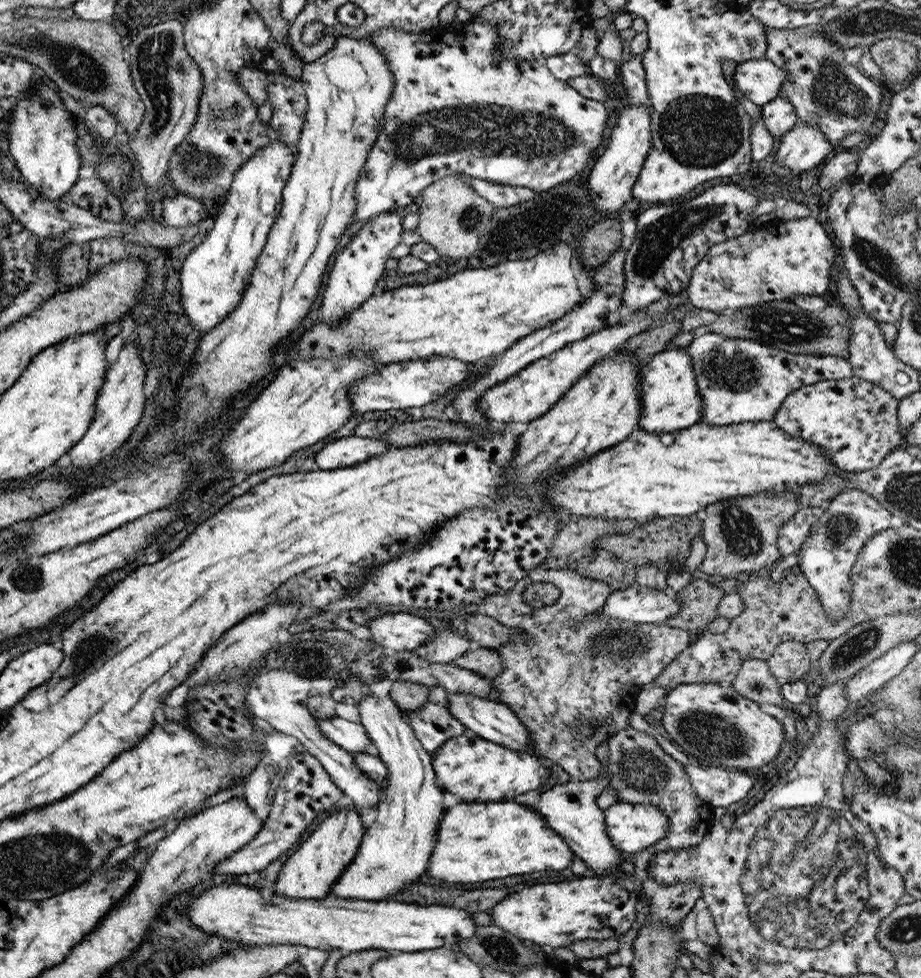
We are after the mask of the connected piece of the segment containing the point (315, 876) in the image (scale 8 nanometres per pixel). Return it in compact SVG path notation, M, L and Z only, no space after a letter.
M333 809L300 847L292 855L285 857L283 868L275 880L275 893L304 900L329 898L332 885L354 860L365 830L358 812L352 809Z

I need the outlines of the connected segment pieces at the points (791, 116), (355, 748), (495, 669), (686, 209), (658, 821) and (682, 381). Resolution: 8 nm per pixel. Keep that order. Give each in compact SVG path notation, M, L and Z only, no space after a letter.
M778 96L761 107L762 121L773 138L781 138L782 134L790 132L798 122L794 107L783 97Z
M331 717L330 719L316 720L316 726L331 741L352 754L373 751L373 742L362 724L348 722L344 718Z
M483 647L467 651L454 664L458 668L464 668L490 680L502 675L502 671L504 671L504 664L502 664L497 650Z
M720 184L688 202L654 206L635 218L636 235L630 239L624 263L625 289L622 306L644 309L664 296L689 287L694 267L712 246L745 234L751 229L748 217L759 204L758 197L742 186Z
M616 803L604 810L604 814L608 834L619 851L644 850L669 831L666 813L652 805Z
M669 347L655 354L640 369L641 407L638 428L646 432L674 432L701 420L701 396L690 355L681 348Z

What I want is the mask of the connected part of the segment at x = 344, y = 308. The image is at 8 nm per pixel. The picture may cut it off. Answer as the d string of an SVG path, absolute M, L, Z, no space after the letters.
M396 212L378 214L365 221L358 232L350 238L349 242L341 247L341 252L329 272L328 284L324 290L324 297L320 305L320 318L322 322L338 322L346 314L354 312L362 306L374 292L378 280L382 278L384 264L391 257L392 250L402 243L403 217Z

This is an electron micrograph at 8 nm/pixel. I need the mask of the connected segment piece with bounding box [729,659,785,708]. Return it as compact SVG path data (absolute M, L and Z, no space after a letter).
M749 659L741 662L741 668L736 678L729 686L742 697L757 703L766 702L779 708L784 704L781 688L776 678L772 676L766 661Z

